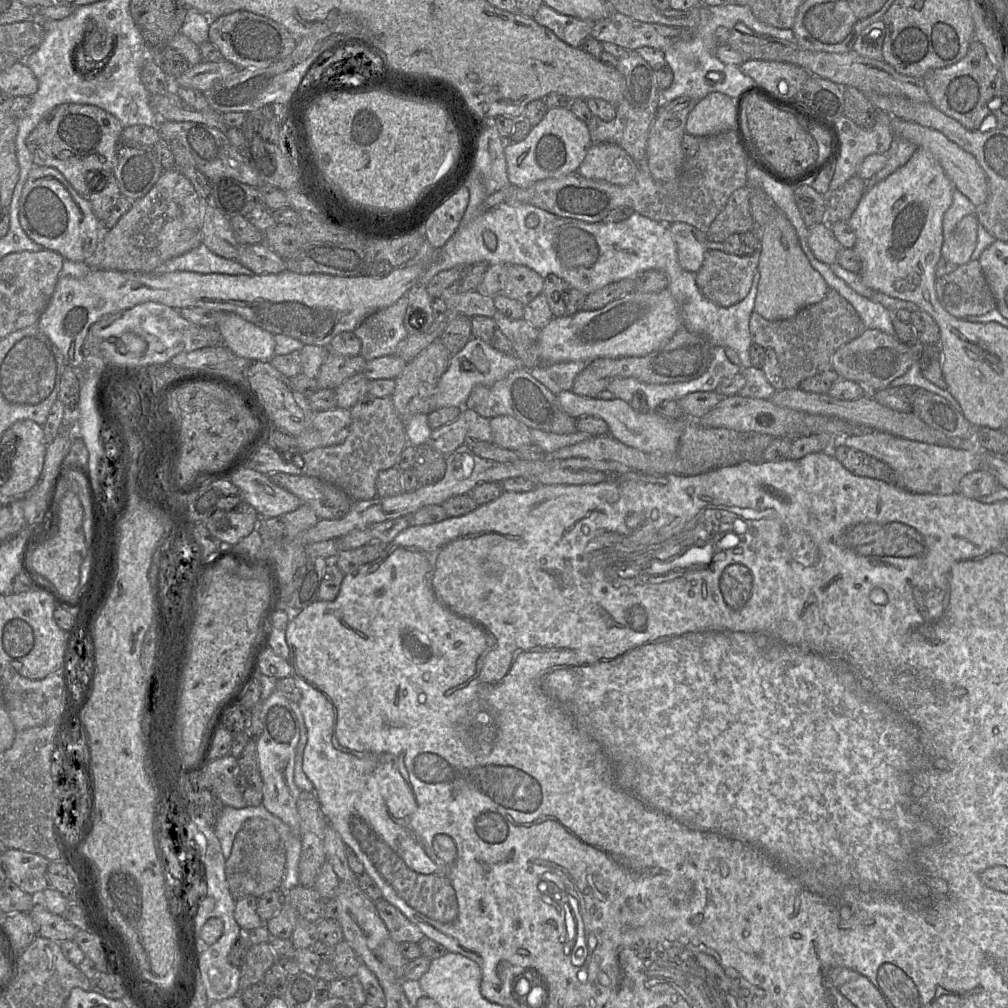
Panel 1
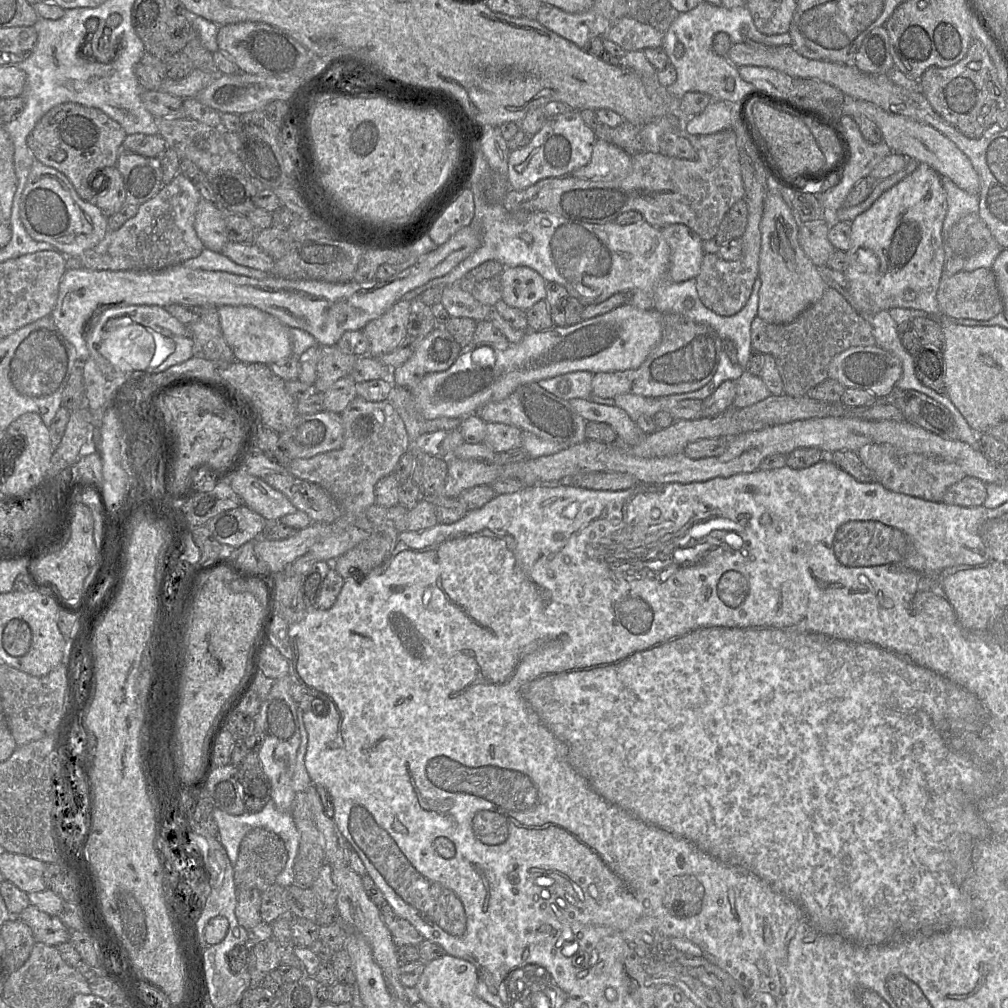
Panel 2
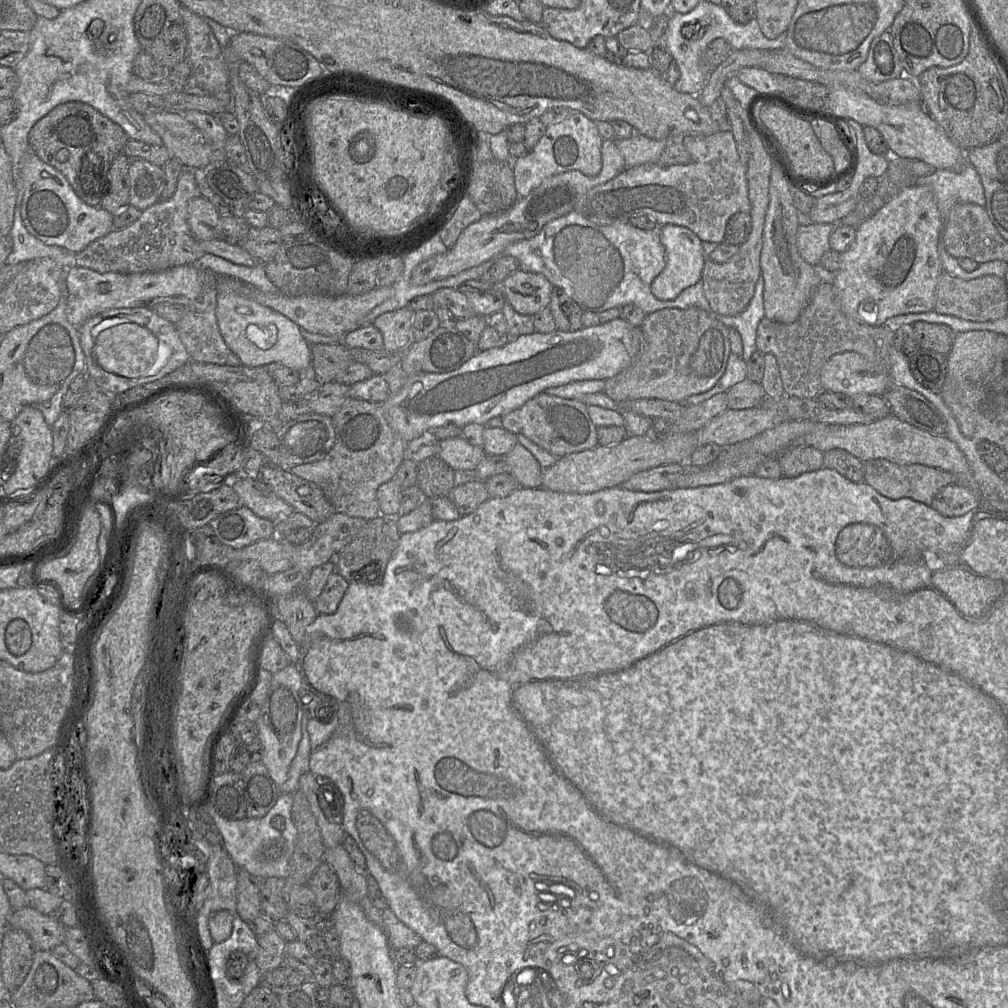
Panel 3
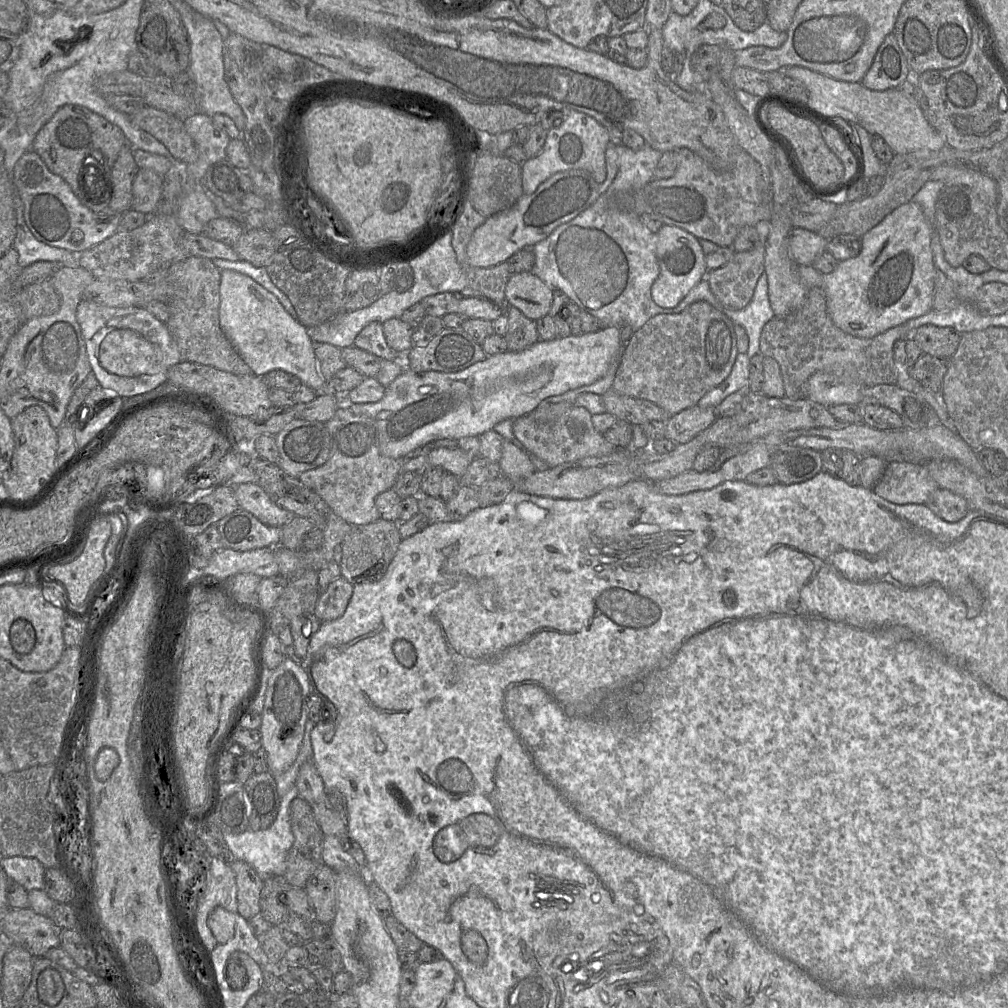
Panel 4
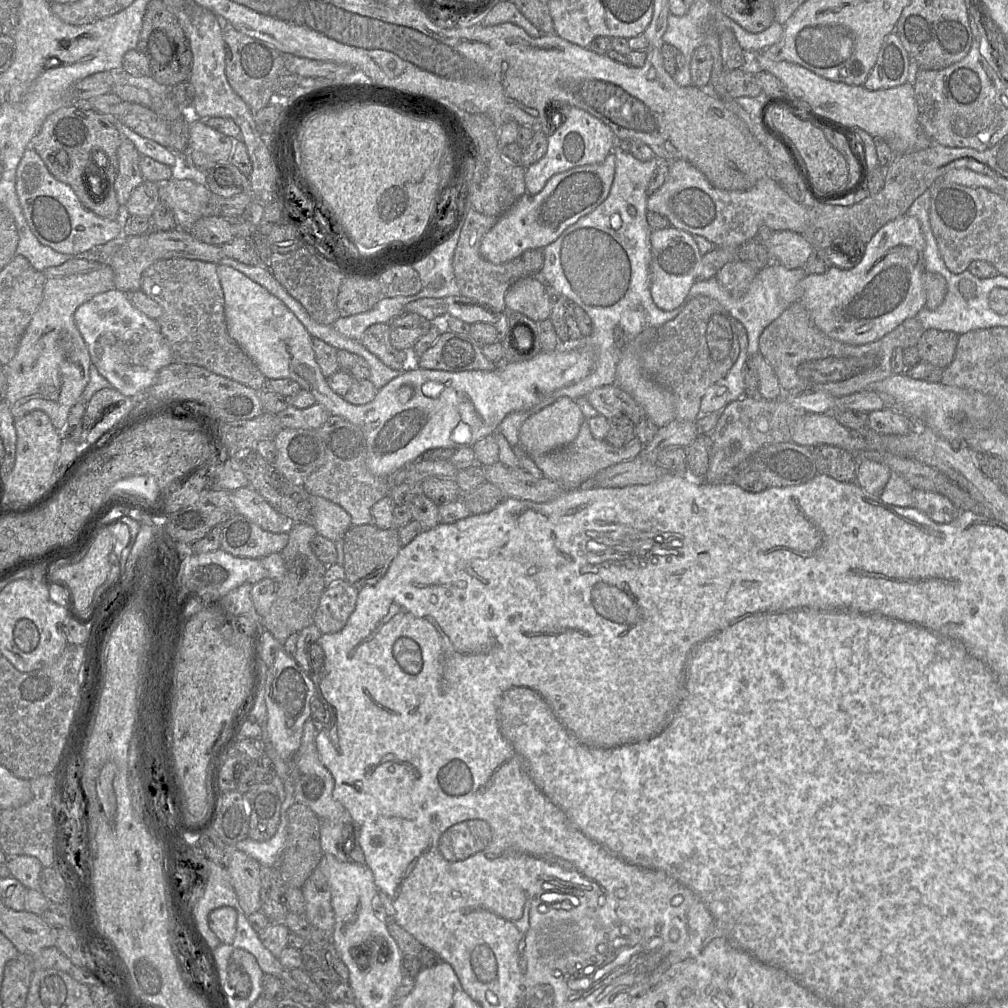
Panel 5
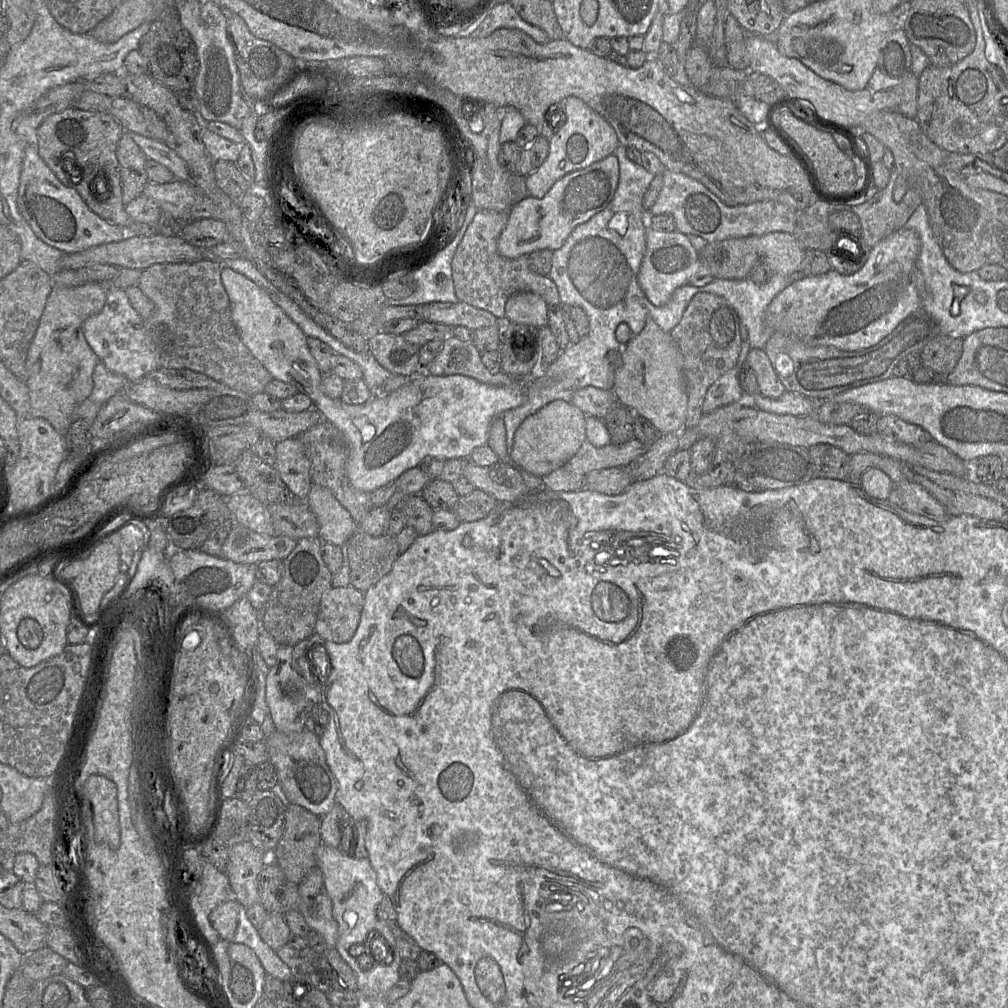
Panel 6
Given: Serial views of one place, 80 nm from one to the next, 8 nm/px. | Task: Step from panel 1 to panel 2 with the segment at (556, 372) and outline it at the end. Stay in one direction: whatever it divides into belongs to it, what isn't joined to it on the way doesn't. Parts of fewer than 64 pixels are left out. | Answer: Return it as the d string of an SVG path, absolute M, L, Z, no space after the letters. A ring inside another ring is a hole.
M574 371L537 382L542 388L553 395L571 400L574 398L590 398L592 393L593 373Z

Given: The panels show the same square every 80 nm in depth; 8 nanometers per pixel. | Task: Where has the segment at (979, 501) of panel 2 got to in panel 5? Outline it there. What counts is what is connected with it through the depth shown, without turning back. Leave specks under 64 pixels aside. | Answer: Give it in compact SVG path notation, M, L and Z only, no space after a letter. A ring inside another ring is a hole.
M914 489L914 507L937 523L951 523L961 512L944 495L922 489Z

